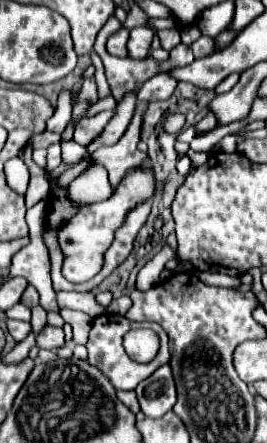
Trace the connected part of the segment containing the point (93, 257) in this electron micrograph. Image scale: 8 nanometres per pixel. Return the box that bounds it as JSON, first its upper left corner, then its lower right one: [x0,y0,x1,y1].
[60,168,154,282]

